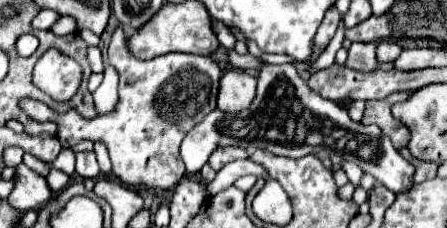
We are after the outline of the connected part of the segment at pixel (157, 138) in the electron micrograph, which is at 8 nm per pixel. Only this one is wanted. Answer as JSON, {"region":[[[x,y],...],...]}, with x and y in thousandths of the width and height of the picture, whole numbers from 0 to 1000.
{"region":[[[260,127],[242,206],[242,268],[251,294],[264,294],[268,373],[264,373],[264,461],[251,496],[210,513],[210,522],[183,522],[183,504],[168,478],[152,496],[121,496],[98,452],[76,434],[49,434],[45,469],[81,531],[121,531],[130,548],[130,592],[139,645],[161,645],[183,610],[201,618],[233,618],[246,662],[251,706],[251,759],[282,811],[322,811],[336,829],[385,829],[403,803],[403,785],[416,768],[412,715],[403,697],[403,627],[425,575],[425,557],[438,557],[470,487],[483,478],[483,417],[488,417],[488,364],[497,338],[492,294],[474,268],[474,250],[452,241],[421,241],[421,232],[371,232],[362,250],[313,268],[304,259],[286,206],[282,206],[282,154],[273,127]]]}

